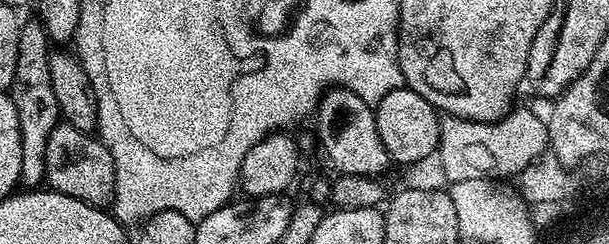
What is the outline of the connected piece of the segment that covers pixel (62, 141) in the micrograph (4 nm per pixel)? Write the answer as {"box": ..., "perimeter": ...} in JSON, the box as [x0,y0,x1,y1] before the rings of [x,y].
{"box":[45,121,115,208],"perimeter":[[[58,121],[47,137],[45,177],[52,190],[75,197],[92,207],[108,208],[113,202],[115,165],[111,153],[96,134],[75,129],[75,125]]]}

